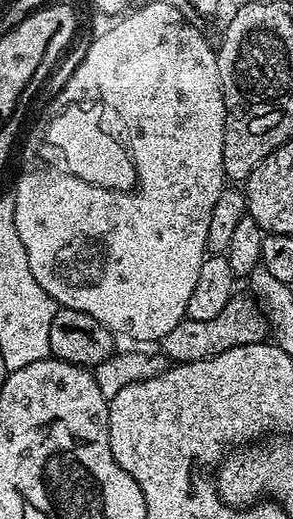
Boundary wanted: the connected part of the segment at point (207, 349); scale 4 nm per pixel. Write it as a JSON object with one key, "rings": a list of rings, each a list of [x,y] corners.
{"rings":[[[235,295],[215,315],[215,319],[195,319],[180,321],[159,342],[159,349],[170,362],[182,365],[183,363],[199,363],[199,359],[211,359],[231,347],[243,347],[247,343],[262,340],[261,309],[249,297]]]}

